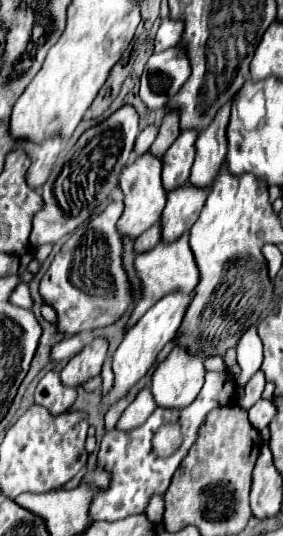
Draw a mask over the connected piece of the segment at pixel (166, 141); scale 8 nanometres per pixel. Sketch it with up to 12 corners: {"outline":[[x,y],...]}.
{"outline":[[169,113],[159,127],[149,153],[163,157],[179,137],[177,113]]}

